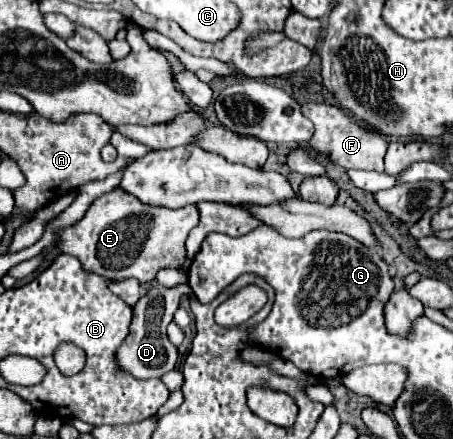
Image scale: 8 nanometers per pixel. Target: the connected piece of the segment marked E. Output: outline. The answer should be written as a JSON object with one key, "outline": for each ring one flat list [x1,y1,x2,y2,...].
{"outline":[[116,188,94,200,78,224,58,230,56,248,76,256,86,270,98,272,104,280,124,280,134,276,138,282,146,284,154,280,162,268,186,272,182,268,188,260,184,242,196,224,198,206,194,204,176,210,142,204,128,192,122,192,122,188]]}

